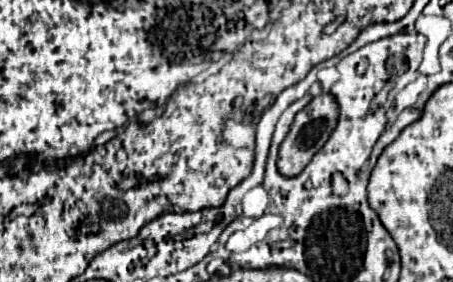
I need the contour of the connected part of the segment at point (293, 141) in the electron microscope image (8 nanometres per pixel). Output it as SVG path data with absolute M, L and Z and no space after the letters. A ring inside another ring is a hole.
M331 94L315 96L301 112L297 112L297 116L291 124L291 130L279 148L279 160L277 160L279 172L287 174L287 176L299 174L307 166L307 162L311 162L313 154L323 148L323 144L327 142L327 138L331 136L331 132L337 126L337 118L339 118L339 106Z

